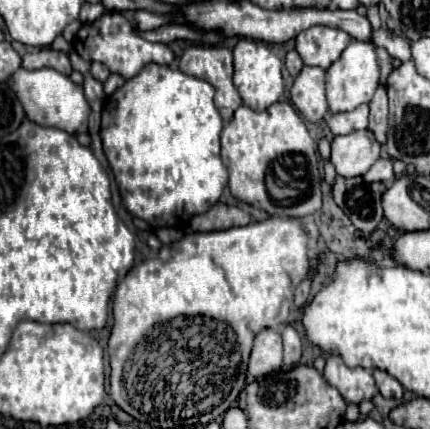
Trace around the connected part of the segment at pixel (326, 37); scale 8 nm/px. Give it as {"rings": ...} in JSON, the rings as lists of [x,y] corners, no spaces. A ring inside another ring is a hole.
{"rings":[[[312,26],[298,34],[296,52],[300,54],[304,64],[320,66],[326,70],[340,58],[340,54],[352,40],[354,38],[344,30],[330,26]]]}

